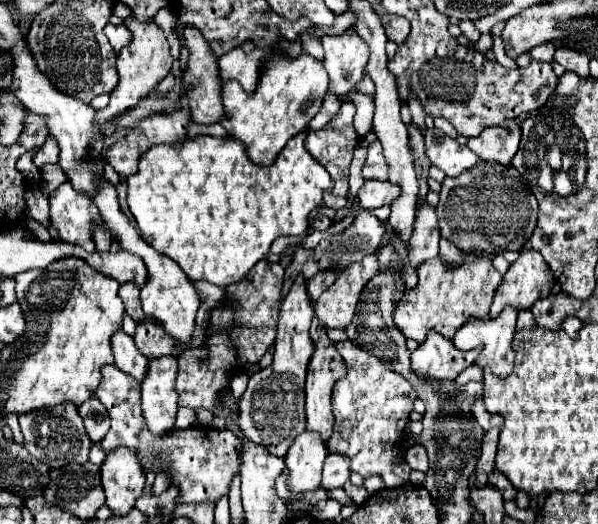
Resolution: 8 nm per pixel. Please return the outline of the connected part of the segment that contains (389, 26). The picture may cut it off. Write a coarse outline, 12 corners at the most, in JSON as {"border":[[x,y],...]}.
{"border":[[400,16],[382,18],[388,40],[402,44],[410,22]]}

